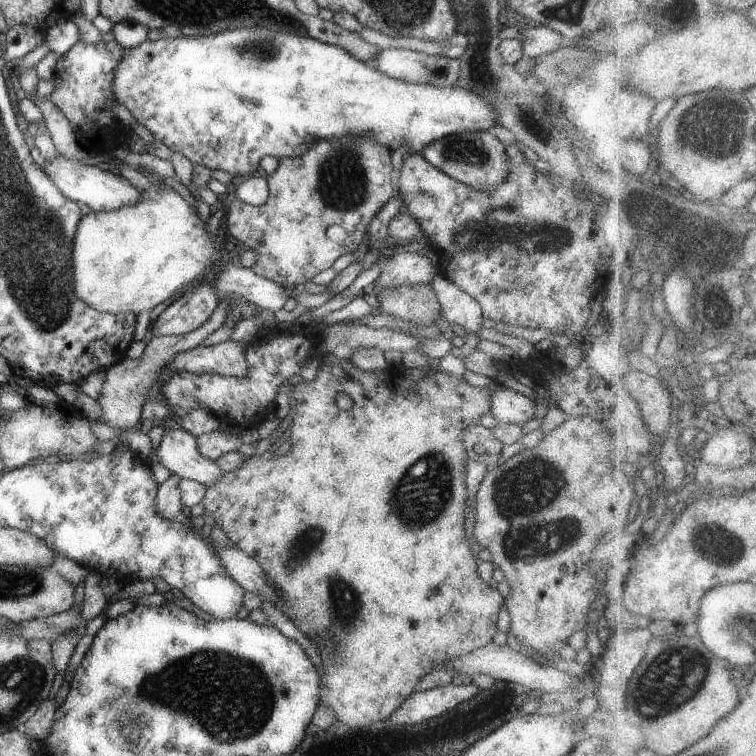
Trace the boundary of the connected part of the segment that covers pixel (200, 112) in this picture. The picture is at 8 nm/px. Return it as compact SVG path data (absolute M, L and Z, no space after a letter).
M261 26L220 31L216 36L210 35L210 38L197 36L196 38L182 37L171 39L166 37L154 42L146 39L140 46L124 50L119 67L115 70L113 80L115 102L126 106L137 122L142 124L142 126L146 126L153 136L162 144L165 144L173 153L183 154L194 165L202 164L212 171L224 171L234 177L262 173L260 160L264 156L274 156L278 161L286 157L298 158L309 149L308 146L322 139L330 140L336 138L342 141L349 141L354 137L362 137L385 146L392 152L402 148L402 146L406 146L404 156L408 156L416 153L421 154L425 146L437 140L442 140L442 138L446 138L451 134L464 131L473 133L488 131L498 124L496 111L492 104L470 89L462 88L458 85L439 87L431 84L407 83L371 67L368 63L357 59L341 46L329 45L328 43L300 35L271 31Z

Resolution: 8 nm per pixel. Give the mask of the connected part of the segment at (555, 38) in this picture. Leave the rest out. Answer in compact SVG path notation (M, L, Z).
M526 26L521 32L524 35L523 56L525 58L538 58L550 55L563 48L563 36L551 28L542 26Z

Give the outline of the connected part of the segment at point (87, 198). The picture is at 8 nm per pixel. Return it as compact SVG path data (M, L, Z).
M56 154L55 158L50 163L46 163L45 169L42 170L65 197L74 202L86 204L93 211L113 211L123 206L133 205L143 196L142 189L139 190L114 169L102 171L96 166L83 165L62 155Z

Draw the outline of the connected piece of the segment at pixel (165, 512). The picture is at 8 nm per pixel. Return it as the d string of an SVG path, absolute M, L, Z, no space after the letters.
M172 473L167 480L159 484L155 502L157 511L167 519L174 522L187 524L190 522L190 515L187 513L183 502L181 501L181 492L179 482L181 476Z

